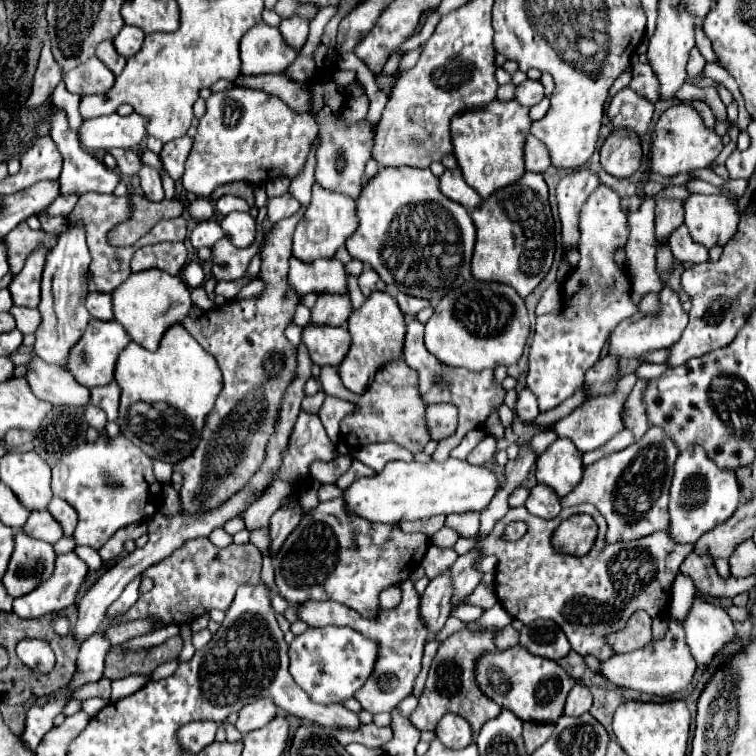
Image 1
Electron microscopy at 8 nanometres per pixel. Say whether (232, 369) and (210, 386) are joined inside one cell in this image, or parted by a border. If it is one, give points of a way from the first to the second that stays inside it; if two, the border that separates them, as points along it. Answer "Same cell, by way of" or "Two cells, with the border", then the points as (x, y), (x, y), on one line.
Two cells, with the border (182, 461), (184, 458), (188, 458), (200, 443), (205, 417), (212, 412), (217, 397), (223, 388), (222, 373), (217, 360), (184, 328), (183, 322)

